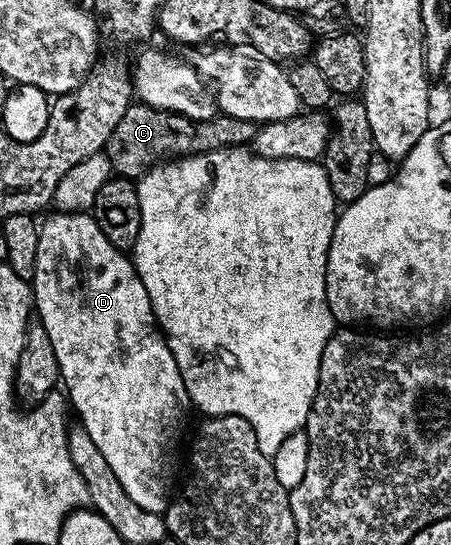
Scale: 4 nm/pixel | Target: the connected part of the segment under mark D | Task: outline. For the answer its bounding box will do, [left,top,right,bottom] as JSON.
[31,211,191,514]

